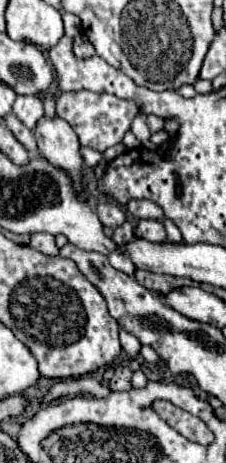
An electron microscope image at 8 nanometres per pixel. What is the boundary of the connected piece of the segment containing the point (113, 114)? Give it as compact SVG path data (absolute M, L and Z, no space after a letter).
M74 91L74 93L62 93L58 97L56 113L72 125L82 147L104 151L122 141L124 133L132 125L132 119L140 113L140 107L130 99L118 99L116 95L108 95L108 93Z

